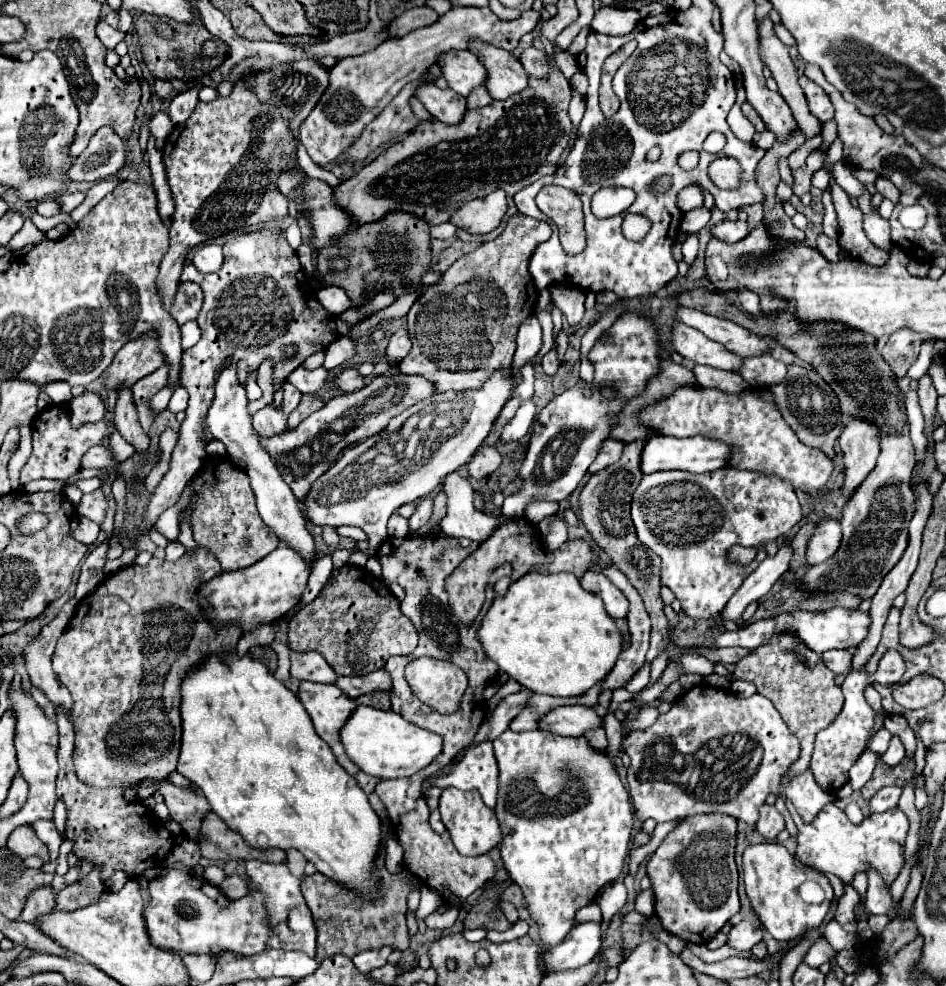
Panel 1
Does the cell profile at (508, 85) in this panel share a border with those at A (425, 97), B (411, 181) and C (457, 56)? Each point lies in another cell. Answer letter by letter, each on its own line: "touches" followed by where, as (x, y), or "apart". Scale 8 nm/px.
A: apart
B: touches (515, 94)
C: touches (481, 63)

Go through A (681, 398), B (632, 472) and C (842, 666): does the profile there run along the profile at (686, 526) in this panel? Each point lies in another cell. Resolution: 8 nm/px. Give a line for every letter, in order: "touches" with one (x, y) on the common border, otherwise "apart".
A: touches (765, 473)
B: touches (636, 531)
C: apart

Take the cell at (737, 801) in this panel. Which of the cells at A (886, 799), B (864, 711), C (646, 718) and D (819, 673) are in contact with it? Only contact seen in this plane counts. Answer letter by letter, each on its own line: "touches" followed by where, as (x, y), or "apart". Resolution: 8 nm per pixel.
A: apart
B: touches (818, 783)
C: touches (646, 727)
D: touches (789, 731)

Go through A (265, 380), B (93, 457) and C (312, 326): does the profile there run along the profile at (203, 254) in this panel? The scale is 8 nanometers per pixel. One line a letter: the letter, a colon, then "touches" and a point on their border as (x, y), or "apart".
A: apart
B: apart
C: touches (212, 271)

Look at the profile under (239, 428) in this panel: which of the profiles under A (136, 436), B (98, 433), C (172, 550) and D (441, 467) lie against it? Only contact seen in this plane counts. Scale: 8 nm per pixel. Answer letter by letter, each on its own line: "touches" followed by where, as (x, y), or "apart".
A: apart
B: apart
C: apart
D: touches (301, 510)

